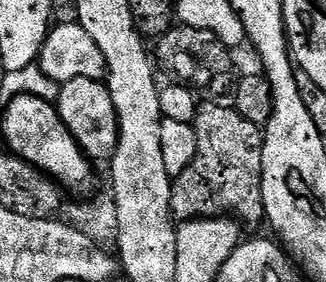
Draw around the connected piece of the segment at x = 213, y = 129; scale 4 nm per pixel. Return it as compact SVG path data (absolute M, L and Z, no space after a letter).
M203 103L194 121L198 148L194 160L172 184L172 216L181 223L195 218L231 216L241 223L256 226L265 221L262 204L261 127L244 119L231 105Z

